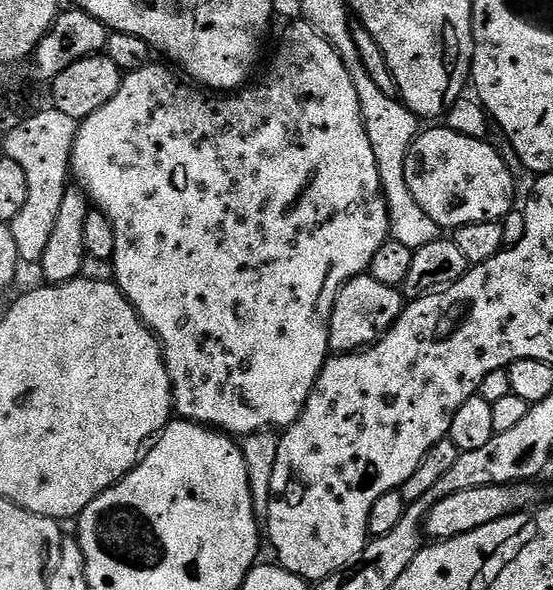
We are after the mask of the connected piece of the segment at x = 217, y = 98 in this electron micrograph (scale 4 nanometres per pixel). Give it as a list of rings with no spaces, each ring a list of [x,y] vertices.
[[[295,20],[284,26],[287,27],[284,28],[283,35],[279,38],[279,47],[276,48],[275,55],[271,58],[271,67],[268,68],[267,75],[260,82],[252,81],[234,92],[208,92],[206,89],[192,84],[186,77],[180,76],[167,64],[162,64],[163,66],[152,64],[124,73],[121,88],[117,88],[117,96],[113,96],[113,100],[109,100],[109,104],[105,104],[105,108],[97,108],[97,112],[93,112],[93,116],[79,122],[79,131],[71,153],[70,173],[73,175],[74,181],[82,187],[88,199],[102,214],[107,215],[107,219],[113,224],[113,232],[117,236],[117,248],[113,259],[115,264],[114,283],[119,287],[121,293],[131,301],[133,308],[139,313],[140,320],[154,332],[163,348],[163,359],[171,381],[171,400],[174,413],[184,422],[199,422],[202,426],[209,426],[232,436],[261,434],[274,431],[276,428],[286,428],[295,423],[297,416],[301,416],[301,412],[313,392],[313,384],[317,384],[317,376],[329,357],[331,350],[329,320],[333,316],[333,304],[337,304],[337,296],[345,283],[353,280],[358,274],[366,274],[370,271],[373,255],[376,254],[377,248],[381,248],[381,244],[388,242],[391,232],[387,202],[383,199],[383,189],[381,188],[381,176],[377,172],[377,158],[373,156],[373,146],[369,144],[369,134],[365,132],[365,124],[361,116],[361,100],[357,96],[357,88],[353,88],[353,76],[349,76],[341,56],[337,56],[333,44],[329,44],[329,40],[325,40],[325,36],[321,36],[321,32],[317,32],[317,28],[313,28],[305,20]]]

